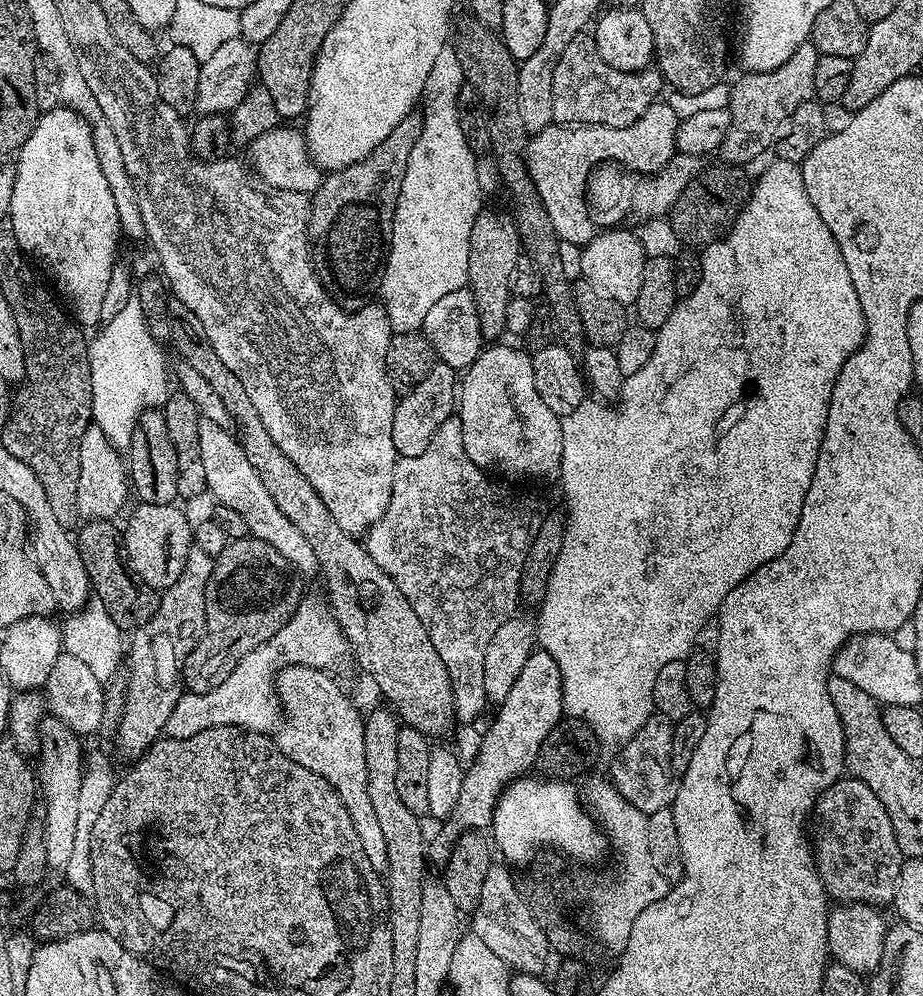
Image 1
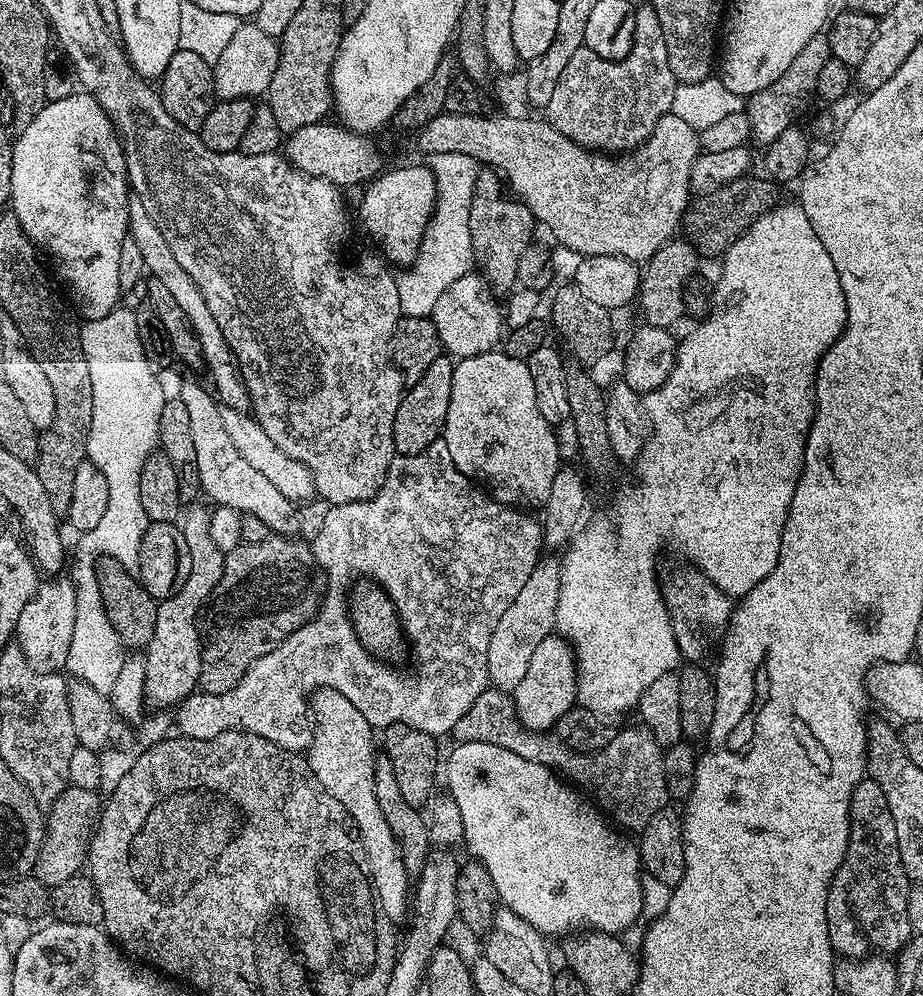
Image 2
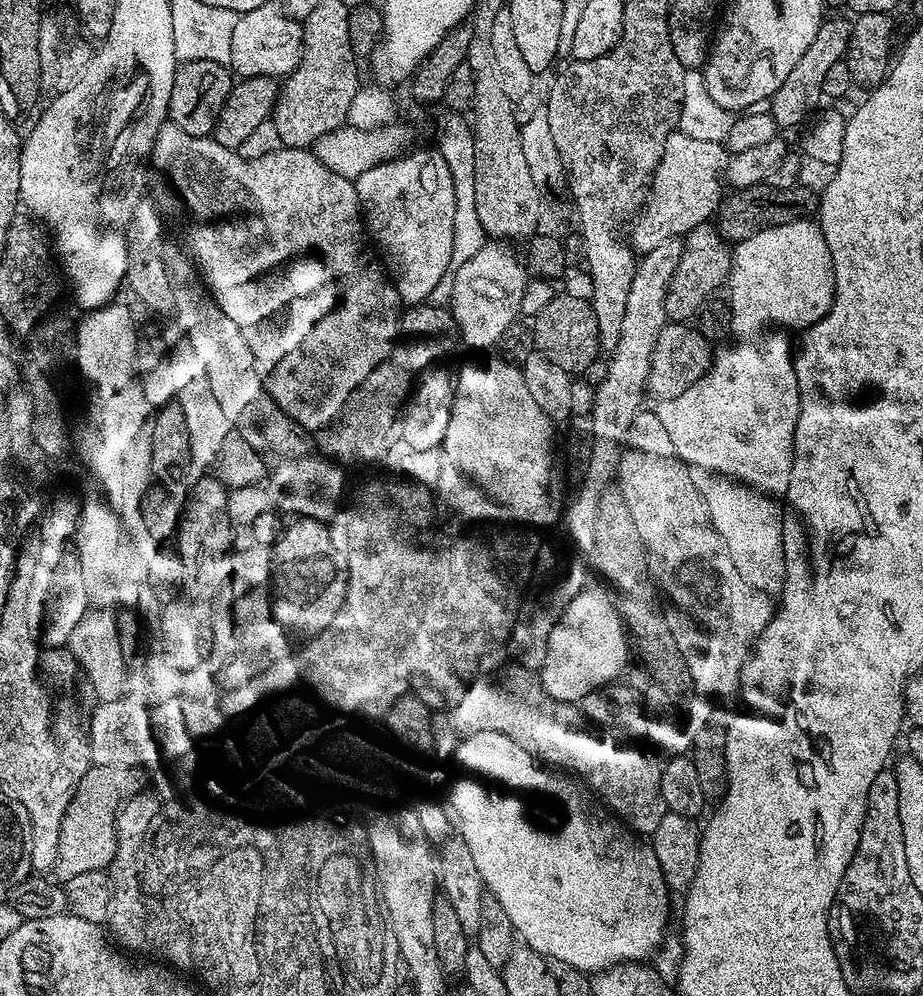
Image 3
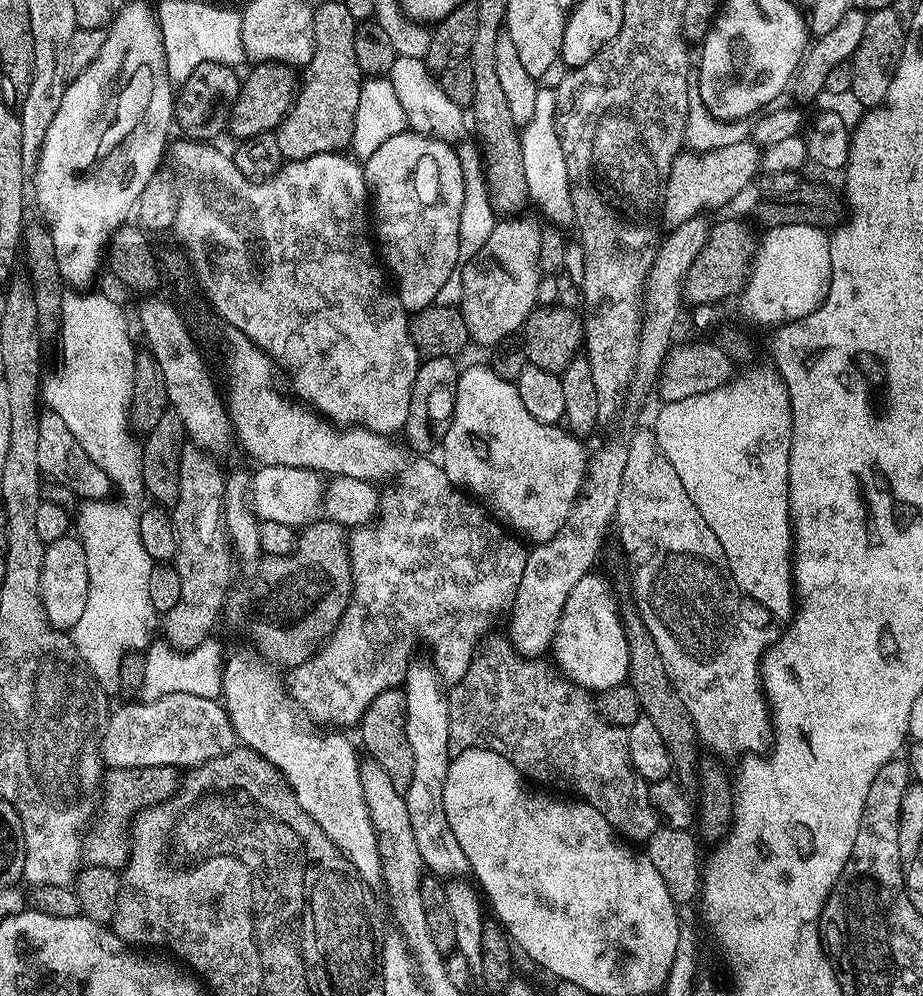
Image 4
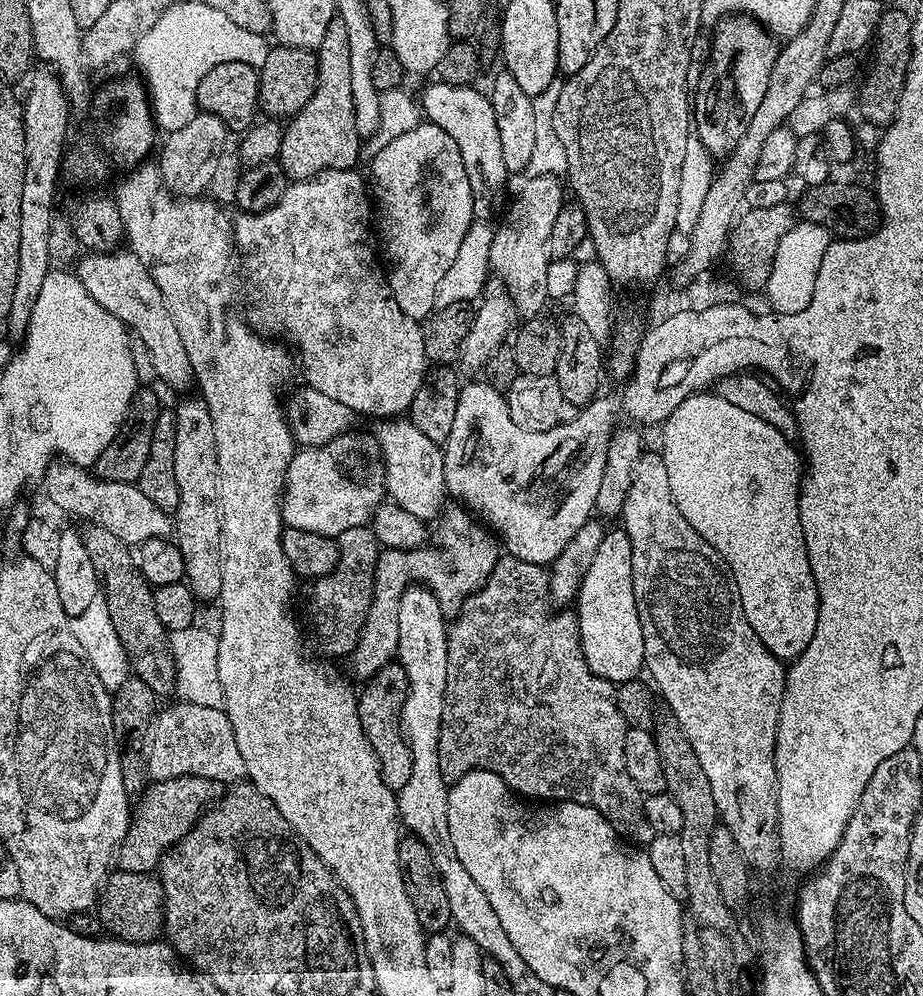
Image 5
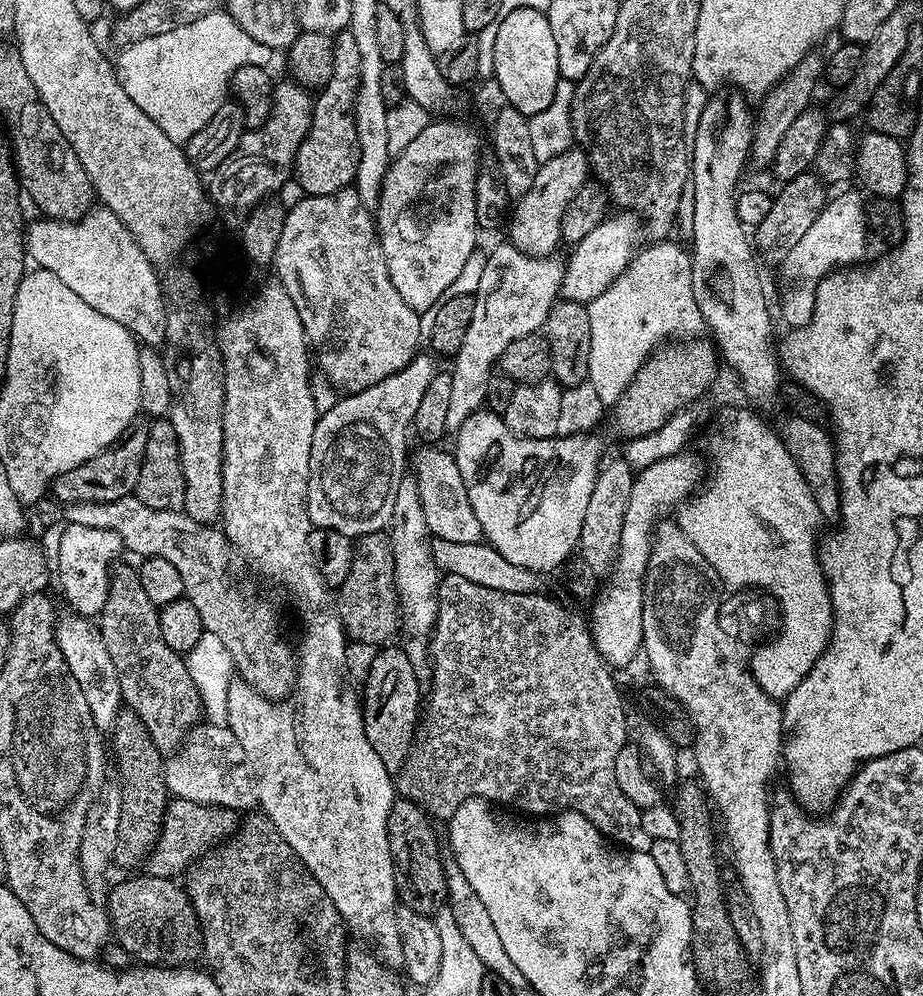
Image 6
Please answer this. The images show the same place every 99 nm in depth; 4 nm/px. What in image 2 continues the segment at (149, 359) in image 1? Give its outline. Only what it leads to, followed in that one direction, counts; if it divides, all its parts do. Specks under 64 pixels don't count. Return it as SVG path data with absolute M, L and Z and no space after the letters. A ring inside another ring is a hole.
M118 306L106 314L106 318L87 321L80 328L80 341L90 366L92 387L92 421L86 456L106 480L109 497L113 501L128 500L128 508L132 513L128 520L112 520L114 510L109 505L97 526L77 537L79 540L68 568L68 578L75 586L76 644L104 644L104 636L117 636L102 606L96 574L98 558L113 558L124 568L135 569L140 557L141 540L150 523L142 507L140 475L146 458L158 444L166 393L156 377L157 369L142 350L136 313L131 307L124 307ZM96 620L100 620L100 624L96 624Z

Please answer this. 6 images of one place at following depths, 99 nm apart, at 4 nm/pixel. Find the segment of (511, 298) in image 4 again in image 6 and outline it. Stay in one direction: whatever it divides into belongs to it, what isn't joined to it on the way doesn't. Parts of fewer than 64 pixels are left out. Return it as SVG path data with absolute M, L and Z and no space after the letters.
M571 146L566 148L564 152L558 154L554 158L543 161L538 170L538 174L534 174L534 186L530 186L530 190L526 190L526 194L522 194L515 201L514 207L510 212L510 223L507 225L506 232L509 232L510 243L515 248L520 248L524 252L530 252L534 256L551 256L556 250L554 248L561 247L560 227L562 226L562 214L566 210L566 206L570 203L570 198L574 198L574 194L578 194L578 190L590 178L590 165L588 155L579 147Z

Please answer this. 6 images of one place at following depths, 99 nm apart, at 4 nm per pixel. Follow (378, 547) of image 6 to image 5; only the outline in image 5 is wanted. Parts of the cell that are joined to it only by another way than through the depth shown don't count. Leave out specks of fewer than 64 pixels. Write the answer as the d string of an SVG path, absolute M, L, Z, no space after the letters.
M354 526L338 537L340 557L330 574L317 576L311 581L312 593L308 596L308 608L312 611L312 624L316 627L316 640L328 656L351 657L360 637L366 614L370 610L378 541L376 533L368 526Z

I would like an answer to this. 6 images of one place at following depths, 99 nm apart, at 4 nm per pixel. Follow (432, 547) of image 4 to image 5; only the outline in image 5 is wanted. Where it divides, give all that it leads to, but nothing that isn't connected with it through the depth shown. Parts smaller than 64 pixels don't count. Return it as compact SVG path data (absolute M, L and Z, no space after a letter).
M460 506L450 508L439 517L440 529L434 532L434 540L436 536L440 543L437 548L384 548L377 555L370 610L366 614L366 622L360 631L356 649L350 657L353 670L363 678L371 678L378 674L378 670L397 659L398 602L413 582L431 590L445 614L456 614L465 598L483 588L496 569L502 555L497 537L483 523L477 522L471 511Z

